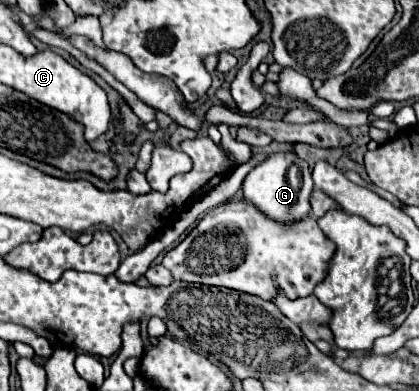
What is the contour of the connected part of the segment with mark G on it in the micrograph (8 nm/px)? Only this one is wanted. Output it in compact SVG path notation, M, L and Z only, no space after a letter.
M273 152L265 162L253 168L243 180L243 198L249 200L259 212L279 224L293 224L307 216L311 216L311 194L313 180L309 172L309 164L297 158L293 152Z

